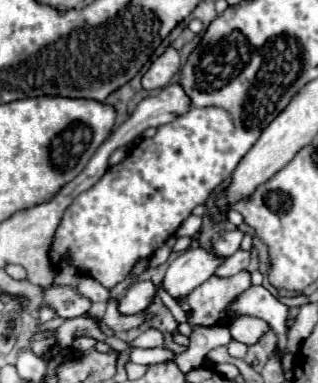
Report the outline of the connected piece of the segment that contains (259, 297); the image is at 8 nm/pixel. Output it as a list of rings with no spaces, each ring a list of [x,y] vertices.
[[[255,285],[255,287],[249,287],[241,297],[237,297],[237,301],[231,305],[231,309],[237,315],[253,315],[253,317],[265,319],[271,325],[273,333],[277,335],[277,347],[279,349],[285,347],[285,343],[287,343],[285,319],[289,317],[289,307],[283,305],[279,301],[279,297],[271,295],[261,285]]]

